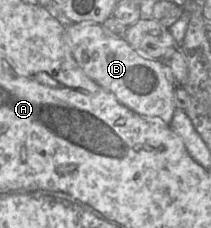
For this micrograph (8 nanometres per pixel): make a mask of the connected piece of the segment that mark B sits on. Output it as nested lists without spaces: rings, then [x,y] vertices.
[[[66,22],[65,31],[74,61],[90,80],[138,115],[170,126],[177,108],[176,88],[159,59],[152,59],[140,53],[124,38],[106,30],[102,24]]]

